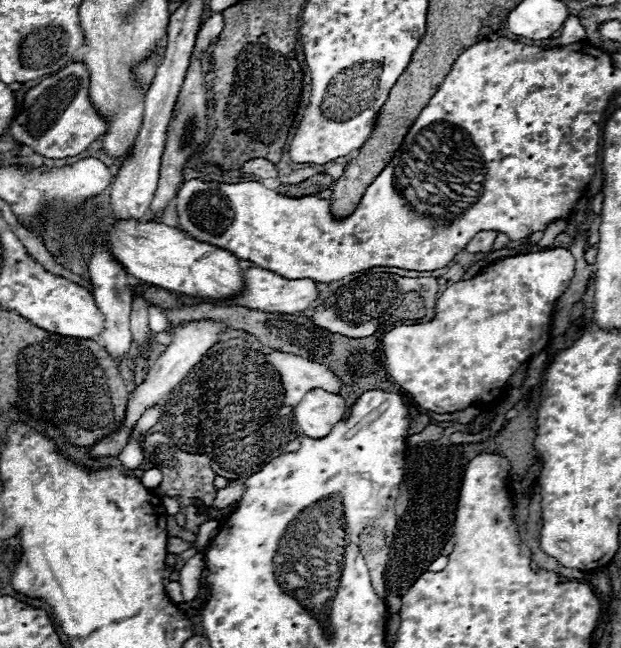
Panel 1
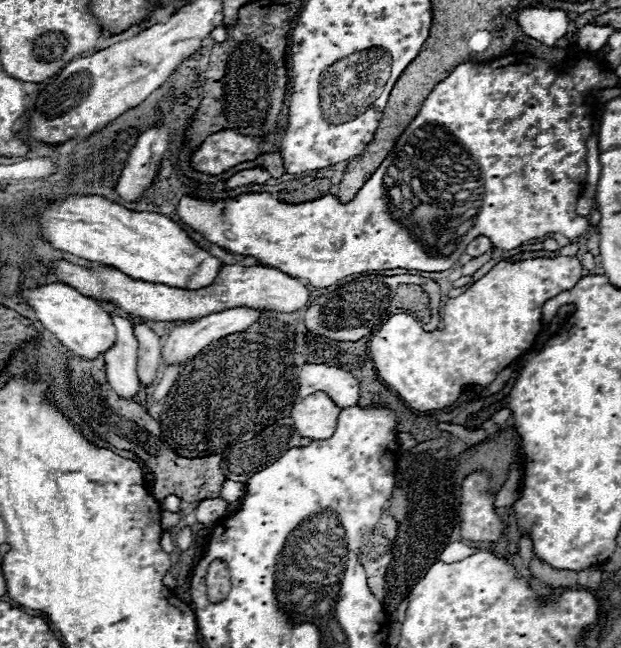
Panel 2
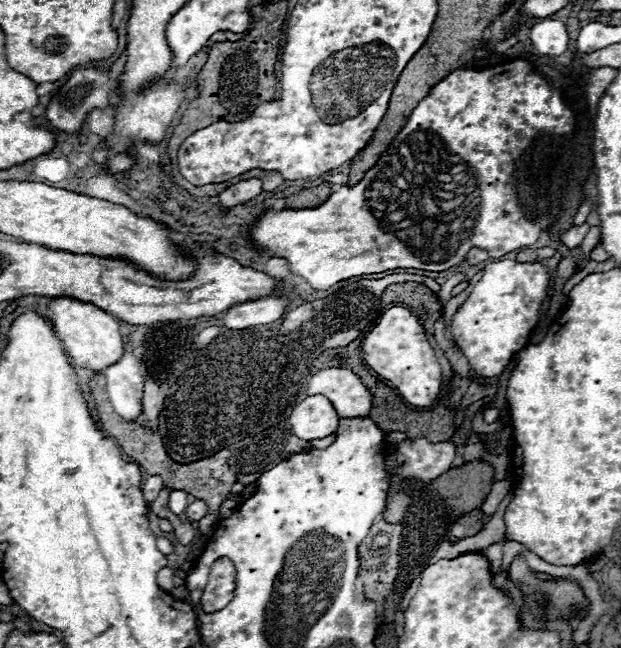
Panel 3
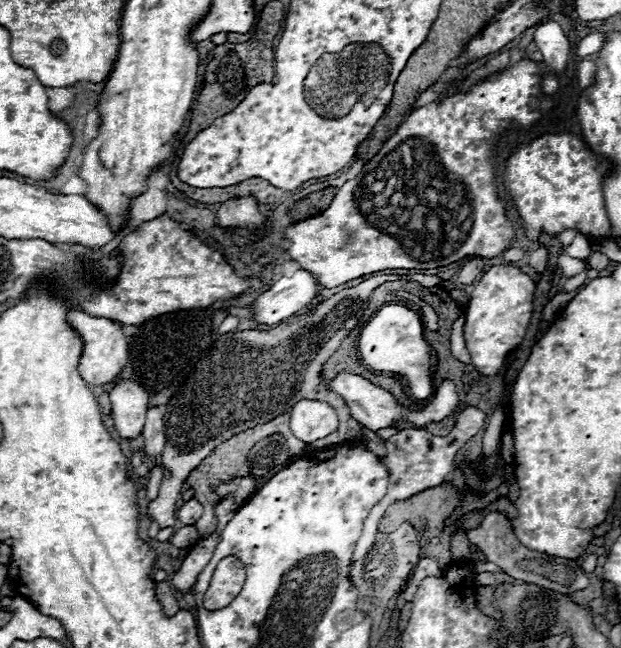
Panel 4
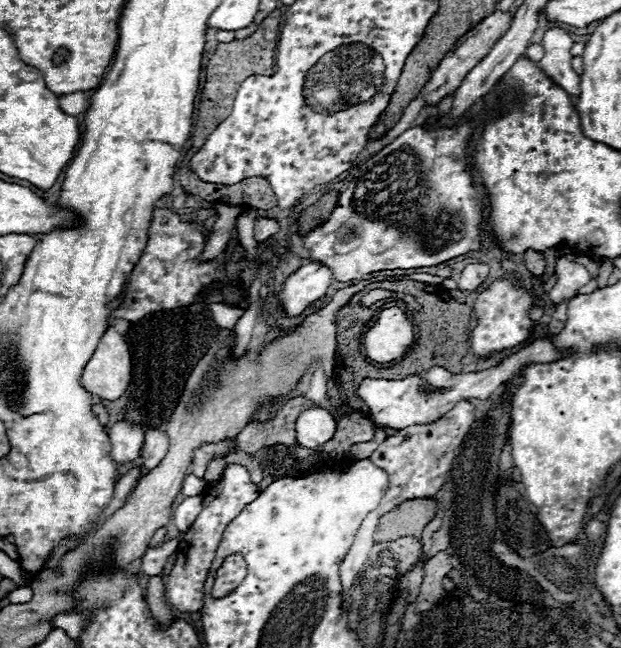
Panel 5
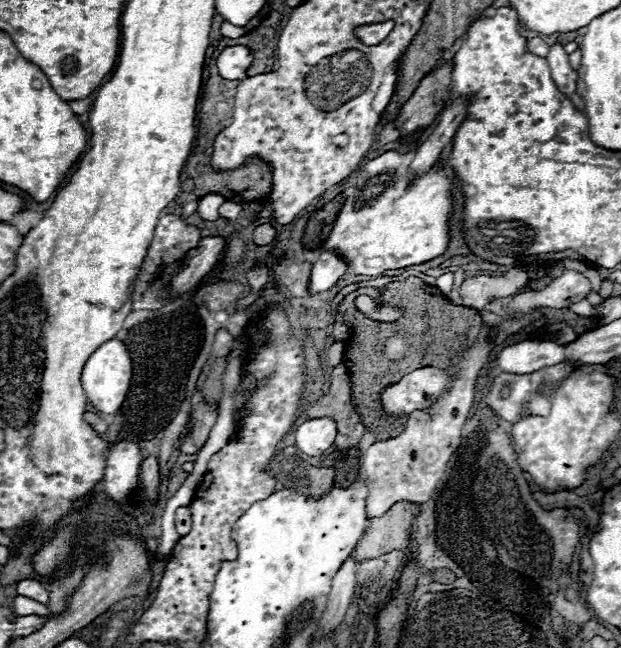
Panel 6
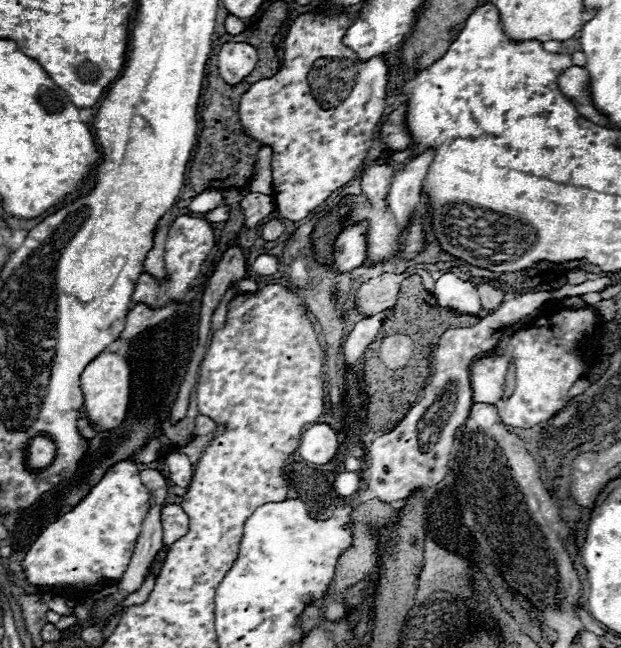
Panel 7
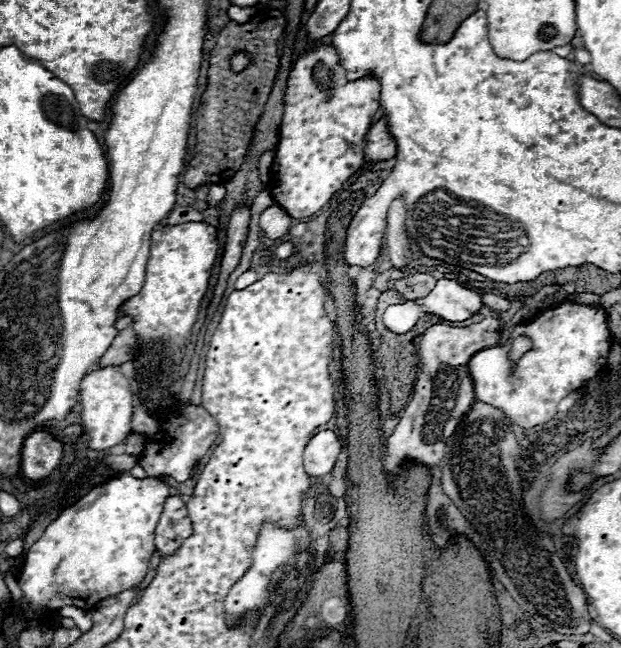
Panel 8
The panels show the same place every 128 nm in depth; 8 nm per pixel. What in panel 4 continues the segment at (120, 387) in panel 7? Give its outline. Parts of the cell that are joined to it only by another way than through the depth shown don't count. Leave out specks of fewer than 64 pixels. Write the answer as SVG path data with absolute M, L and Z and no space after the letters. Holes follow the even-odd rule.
M72 310L68 314L68 322L84 338L84 354L80 358L80 364L78 364L78 370L80 370L80 376L84 378L84 382L88 386L108 386L108 384L112 384L120 376L120 372L124 370L126 360L128 360L128 342L122 334L122 326L114 320L96 318L96 316L90 316L82 310Z

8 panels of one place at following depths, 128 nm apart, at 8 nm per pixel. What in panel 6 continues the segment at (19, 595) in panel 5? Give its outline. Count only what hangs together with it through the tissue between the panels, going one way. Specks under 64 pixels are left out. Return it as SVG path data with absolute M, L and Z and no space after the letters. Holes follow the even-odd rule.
M16 596L14 598L14 610L16 610L18 616L28 616L28 614L38 614L38 616L46 616L46 618L50 616L48 606L42 606L36 600L26 598L26 596Z

